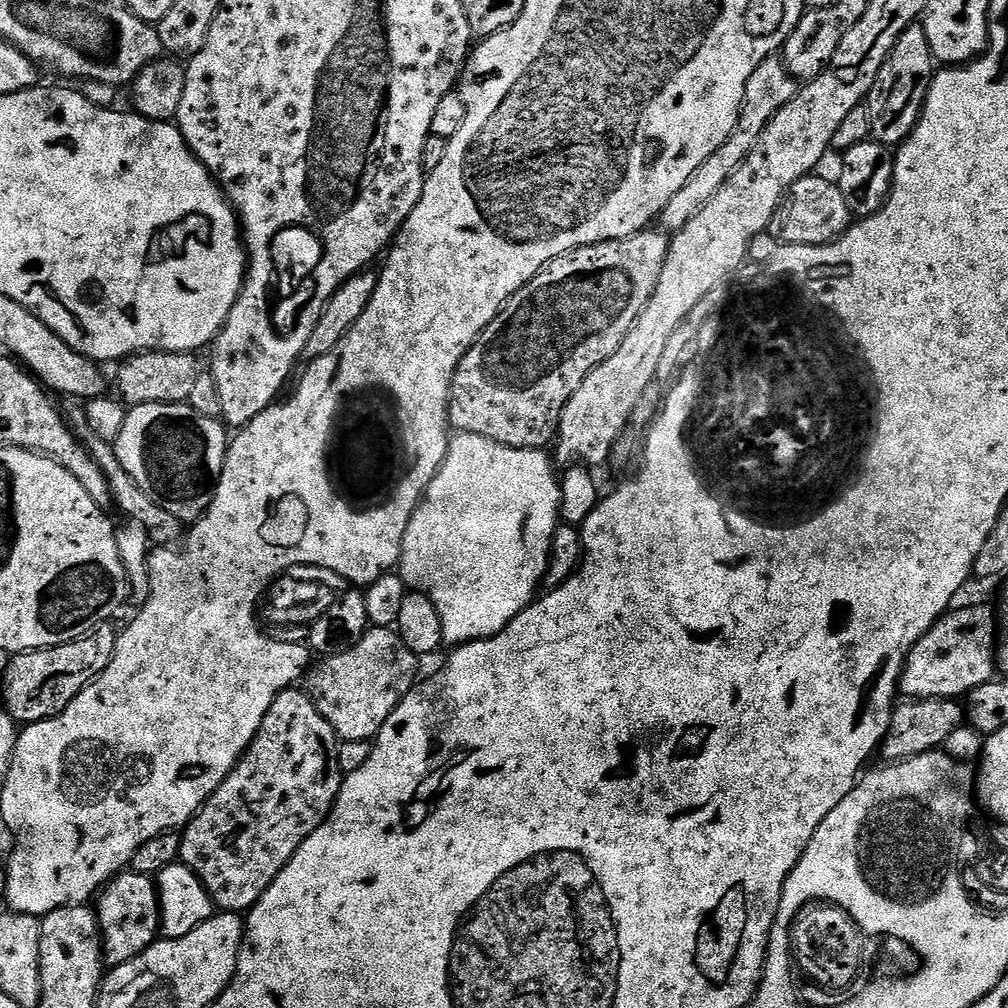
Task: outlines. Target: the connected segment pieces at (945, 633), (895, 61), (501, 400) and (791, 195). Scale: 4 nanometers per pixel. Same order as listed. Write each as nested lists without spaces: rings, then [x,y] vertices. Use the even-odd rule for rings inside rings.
[[[968,604],[965,608],[953,606],[940,616],[938,622],[934,622],[934,626],[930,626],[930,630],[926,630],[926,634],[922,634],[910,650],[900,675],[899,695],[913,700],[955,700],[967,697],[978,686],[993,680],[998,672],[998,616],[993,609],[992,612],[984,604]]]
[[[920,22],[911,24],[900,35],[898,42],[894,42],[894,50],[890,50],[882,70],[878,70],[878,78],[874,82],[874,86],[868,92],[866,107],[870,114],[870,122],[872,123],[871,139],[889,146],[899,146],[907,140],[908,135],[918,126],[920,115],[924,109],[924,99],[928,96],[928,88],[932,84],[933,75],[934,61],[932,59],[932,51],[930,50],[930,42],[926,39],[924,25]]]
[[[651,231],[635,232],[633,236],[627,236],[621,240],[597,240],[595,244],[585,248],[573,248],[567,256],[558,256],[555,260],[551,260],[547,267],[536,275],[526,287],[512,296],[502,307],[501,312],[490,322],[490,326],[486,326],[482,330],[482,334],[477,336],[474,346],[470,346],[470,350],[460,360],[458,370],[452,376],[452,389],[447,401],[449,425],[457,433],[478,434],[482,438],[490,438],[494,442],[505,444],[511,448],[547,449],[557,439],[562,410],[566,406],[566,402],[570,402],[570,398],[574,398],[574,390],[578,390],[578,386],[582,386],[582,382],[588,377],[590,370],[594,370],[602,362],[606,362],[606,358],[610,358],[610,354],[614,354],[614,350],[618,350],[618,346],[622,346],[630,326],[634,326],[638,314],[642,314],[646,302],[650,302],[650,298],[658,286],[670,240],[663,231],[660,231],[661,233]]]
[[[820,174],[803,176],[791,187],[782,209],[775,212],[768,224],[767,235],[783,244],[826,245],[836,241],[853,223],[854,214],[846,205],[839,183],[820,177]]]

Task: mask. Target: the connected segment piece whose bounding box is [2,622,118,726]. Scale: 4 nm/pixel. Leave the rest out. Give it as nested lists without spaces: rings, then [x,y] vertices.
[[[105,622],[99,628],[81,640],[71,640],[53,648],[39,648],[33,652],[18,652],[9,659],[8,668],[2,674],[4,680],[4,700],[2,707],[12,715],[13,720],[20,726],[34,726],[43,720],[54,720],[67,712],[68,707],[80,697],[85,688],[93,680],[98,680],[103,672],[108,671],[110,662],[116,656],[117,629],[112,629],[111,623]]]

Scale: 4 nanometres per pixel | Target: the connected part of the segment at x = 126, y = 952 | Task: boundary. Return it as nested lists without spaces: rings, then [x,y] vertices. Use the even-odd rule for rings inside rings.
[[[131,870],[118,872],[104,885],[98,896],[99,900],[100,905],[95,905],[94,911],[100,923],[100,942],[104,945],[104,959],[109,965],[115,966],[130,962],[158,939],[160,932],[160,893],[157,881],[153,877],[143,876],[141,872]]]

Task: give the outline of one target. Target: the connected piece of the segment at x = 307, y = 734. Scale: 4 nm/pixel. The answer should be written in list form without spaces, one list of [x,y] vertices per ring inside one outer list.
[[[299,687],[286,688],[276,695],[276,700],[270,706],[266,718],[262,718],[262,726],[256,731],[248,749],[244,751],[244,757],[236,762],[234,770],[220,783],[218,790],[214,790],[212,796],[205,800],[200,811],[193,816],[192,821],[186,825],[180,836],[179,863],[195,870],[200,881],[206,886],[213,905],[219,911],[244,914],[249,908],[254,907],[258,898],[262,898],[262,894],[266,894],[270,882],[274,882],[274,878],[278,878],[278,874],[286,866],[286,862],[290,862],[290,858],[294,858],[298,846],[302,846],[302,842],[306,842],[306,838],[310,838],[310,834],[314,834],[314,830],[318,830],[318,826],[322,826],[322,822],[332,813],[332,808],[336,805],[342,783],[342,771],[338,759],[338,737],[334,726],[320,713],[311,695],[303,687],[300,687],[301,689]]]

